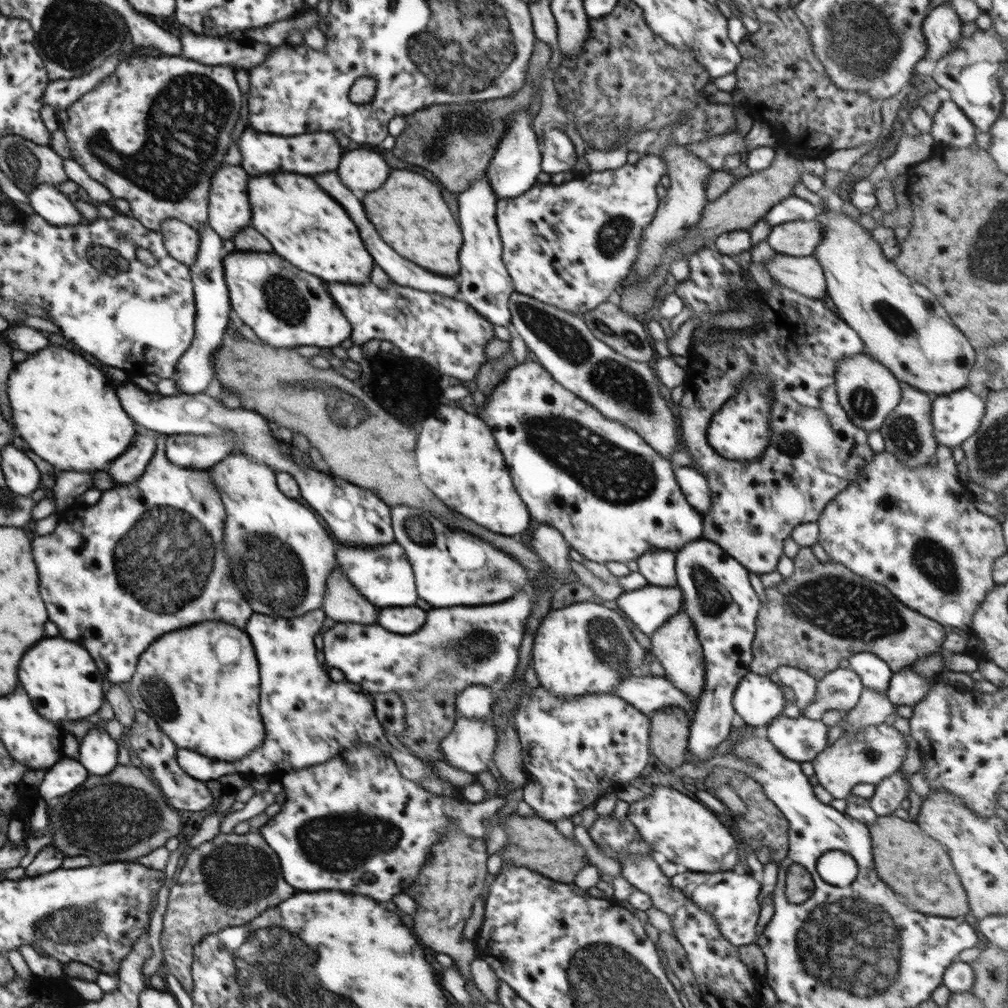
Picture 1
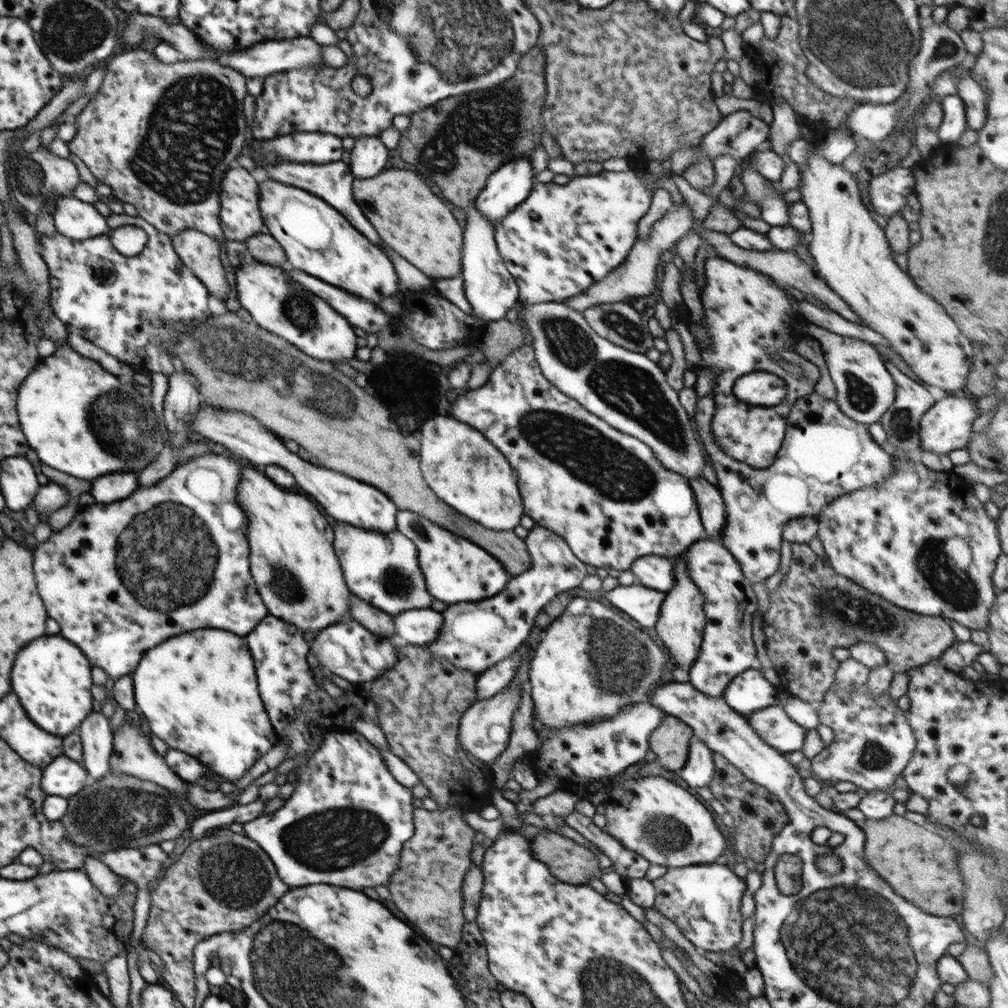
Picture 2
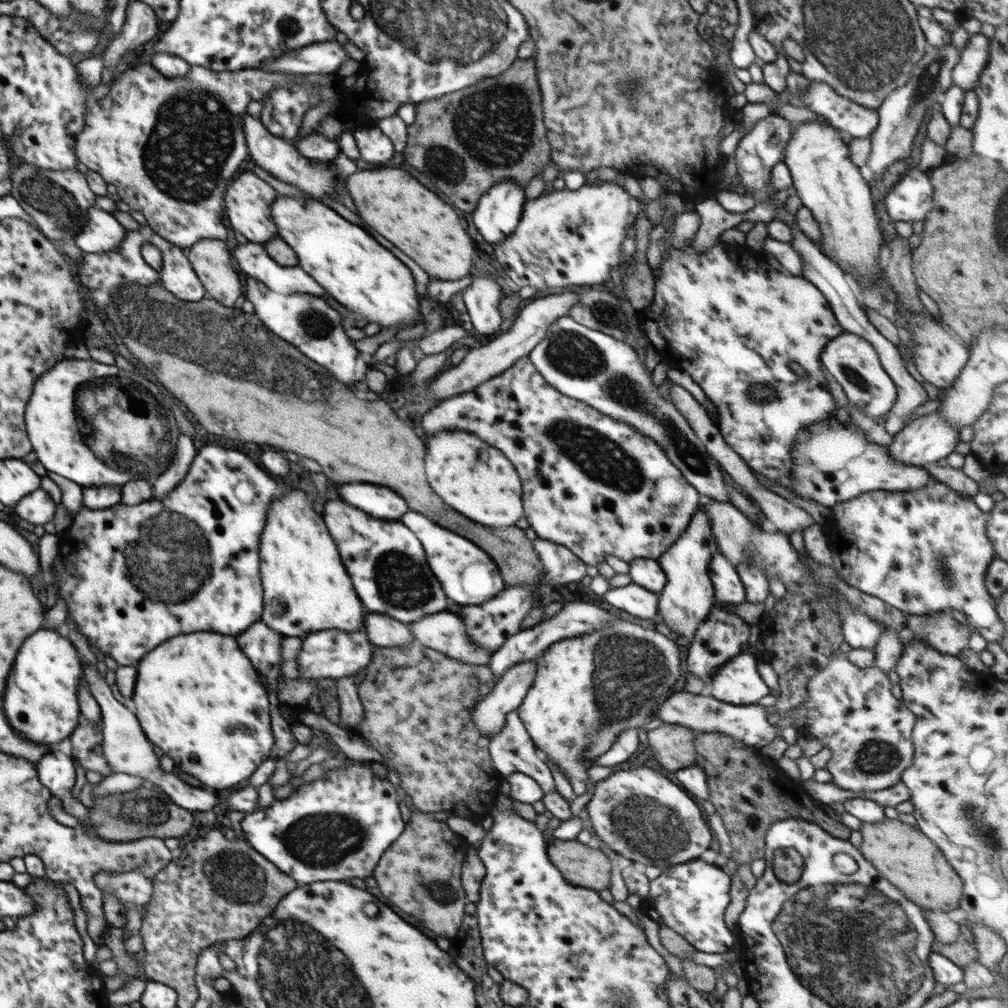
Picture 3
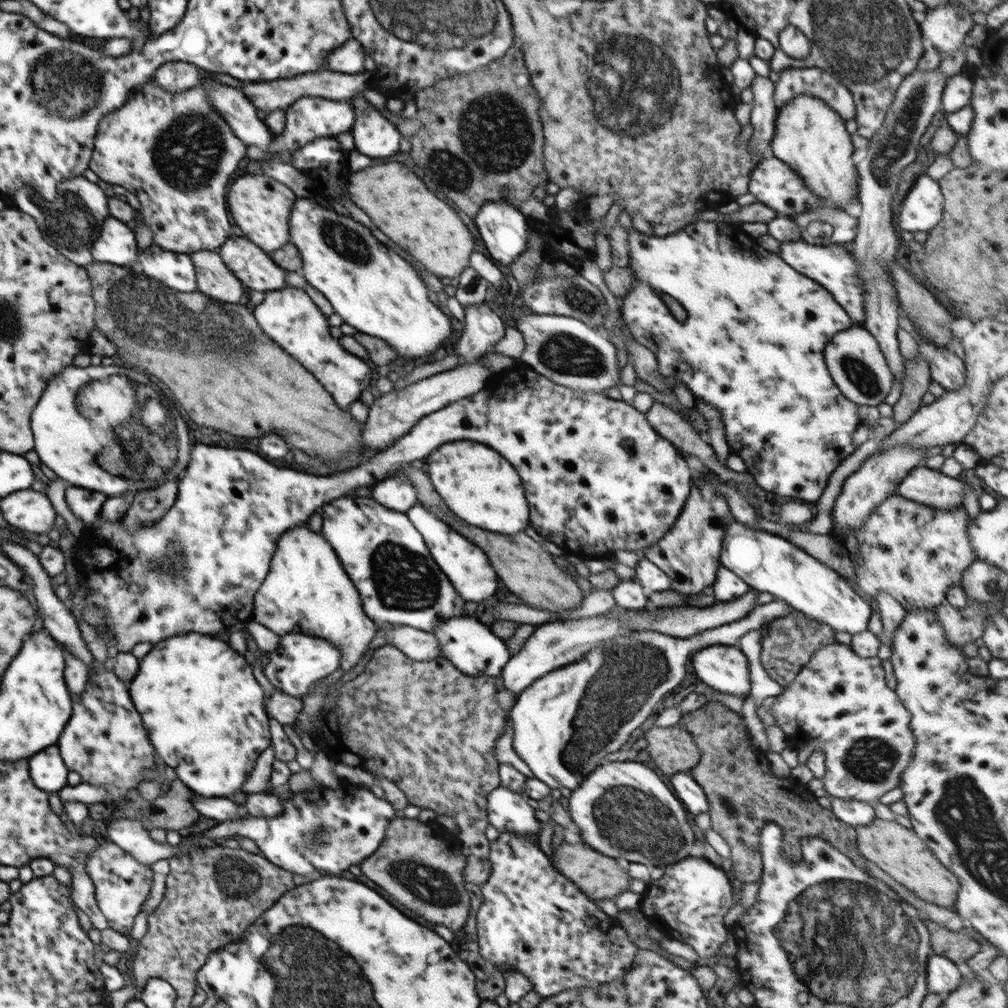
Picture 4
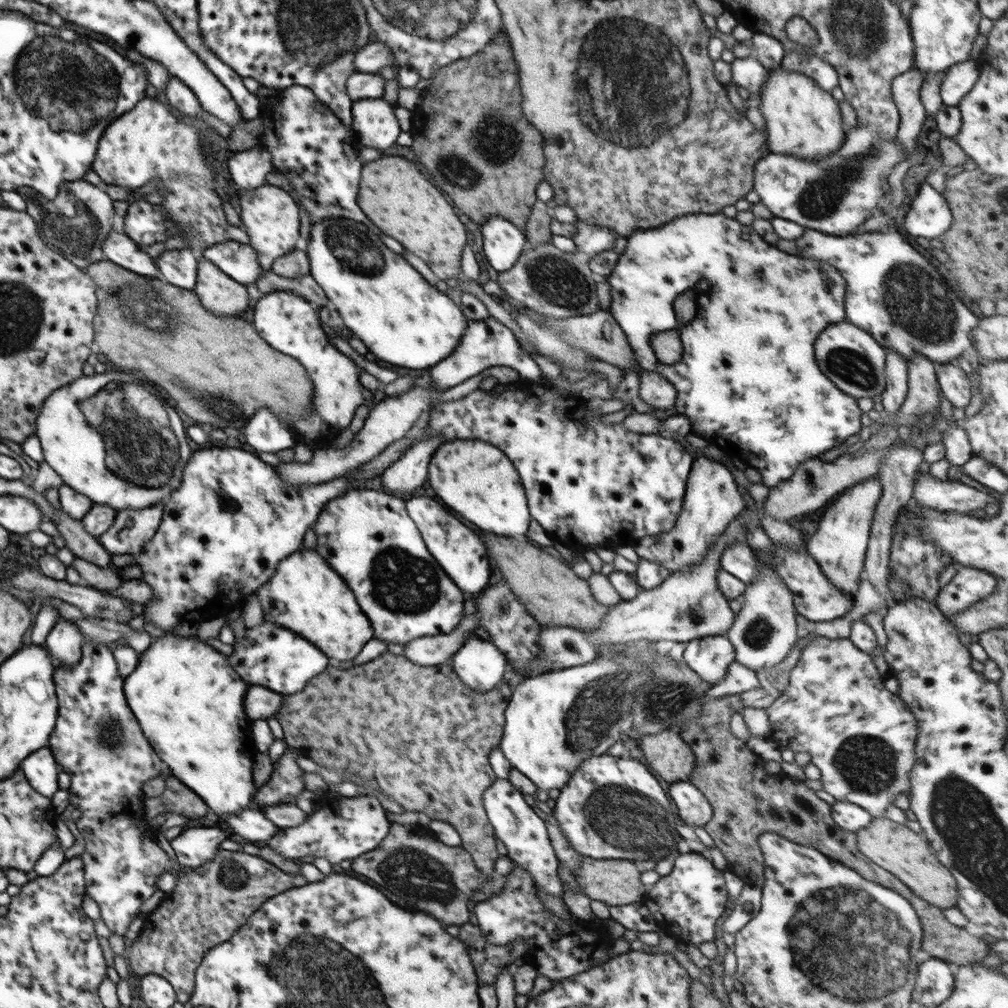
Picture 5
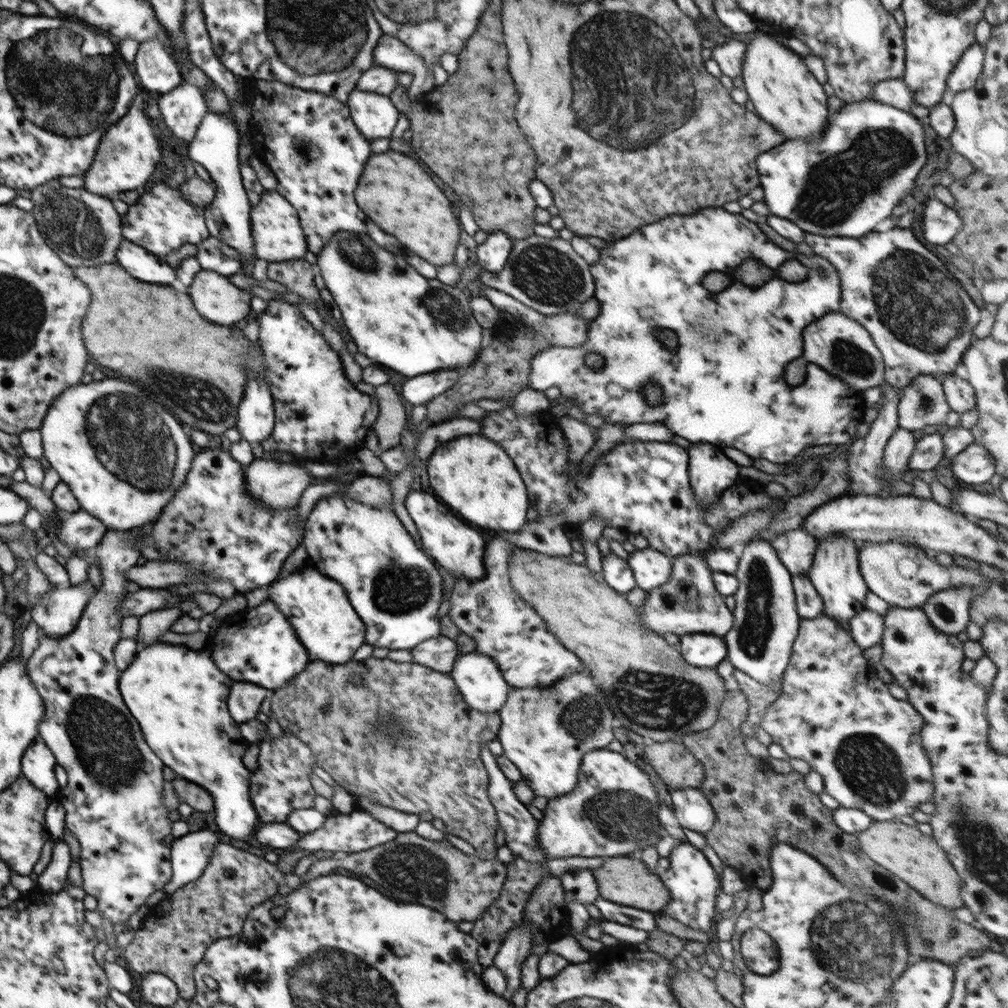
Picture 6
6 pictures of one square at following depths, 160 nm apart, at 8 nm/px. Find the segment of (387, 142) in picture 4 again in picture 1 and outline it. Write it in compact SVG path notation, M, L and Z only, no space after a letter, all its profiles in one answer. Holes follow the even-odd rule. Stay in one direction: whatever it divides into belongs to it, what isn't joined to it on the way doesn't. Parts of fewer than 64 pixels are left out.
M369 146L344 154L338 166L338 176L342 184L346 184L346 188L354 192L358 200L362 200L366 192L378 190L386 182L388 174L390 168L384 161L380 149L376 148L376 152L372 152L372 147Z

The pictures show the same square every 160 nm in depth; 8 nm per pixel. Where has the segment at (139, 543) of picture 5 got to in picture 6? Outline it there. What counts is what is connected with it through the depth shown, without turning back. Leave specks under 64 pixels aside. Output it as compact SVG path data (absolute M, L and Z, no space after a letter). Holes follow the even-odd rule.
M138 528L130 529L129 531L110 529L106 531L103 539L96 546L96 557L98 557L101 562L101 573L103 574L104 579L103 585L97 589L93 598L90 598L89 603L83 610L78 624L70 634L61 636L61 638L50 638L49 636L42 634L38 648L27 660L27 673L46 705L45 716L43 716L43 719L39 722L39 736L44 739L46 746L48 746L48 749L54 754L57 765L62 766L67 772L68 785L64 788L66 794L64 794L64 798L62 798L62 802L64 802L63 808L65 809L65 828L76 835L81 846L79 863L84 881L81 890L84 892L84 895L92 896L97 900L97 911L102 917L105 917L106 920L110 920L113 925L127 923L130 916L132 916L142 904L145 904L152 894L162 890L164 886L170 882L169 880L172 876L171 844L175 838L172 836L171 831L172 822L169 820L170 811L168 811L162 804L164 784L166 782L162 772L164 764L162 764L162 760L160 760L160 758L148 748L148 744L144 742L144 736L142 736L142 732L140 732L140 726L138 726L138 722L134 720L134 716L130 714L130 709L126 706L126 703L122 698L119 689L121 671L117 668L113 655L114 647L121 639L120 626L123 616L121 616L121 612L119 612L119 602L126 594L124 586L126 586L128 580L125 578L125 572L141 562L141 556L139 555L139 552L136 552L136 548L134 548L134 542L137 542L141 536L145 536L145 531L148 530L140 530L140 528Z

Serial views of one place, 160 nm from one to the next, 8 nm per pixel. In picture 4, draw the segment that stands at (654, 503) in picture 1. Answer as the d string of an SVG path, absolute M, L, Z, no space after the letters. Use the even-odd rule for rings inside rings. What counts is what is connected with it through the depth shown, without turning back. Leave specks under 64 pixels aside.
M522 360L517 361L514 366L505 370L500 375L500 382L494 386L484 387L472 396L461 398L452 402L450 405L424 415L405 435L402 435L388 450L384 449L374 456L374 460L368 460L366 464L352 468L350 472L342 472L336 476L310 476L308 472L296 472L290 470L288 466L282 464L272 464L264 458L260 458L254 452L248 450L234 450L234 448L220 448L219 446L208 446L206 441L200 446L193 446L189 463L186 467L186 473L182 479L178 481L178 492L175 503L168 509L167 514L155 522L155 525L142 525L139 529L127 531L121 528L121 521L104 522L100 516L92 522L93 529L90 525L82 530L78 535L78 541L84 543L87 555L83 560L75 557L74 564L78 568L78 572L82 573L88 581L88 595L85 598L85 605L93 602L97 606L106 609L105 624L103 629L114 632L117 640L116 648L119 652L131 652L132 648L138 642L150 642L156 644L157 641L170 638L174 634L190 632L200 632L202 634L215 635L217 632L227 632L246 625L253 619L255 611L254 596L260 585L265 581L266 575L270 568L270 559L280 535L289 528L306 524L308 519L314 512L320 510L323 504L336 500L340 497L350 496L350 490L354 495L354 488L362 488L362 486L372 486L389 476L388 472L392 472L394 467L404 462L412 462L412 460L420 460L426 458L432 450L436 450L438 446L452 442L452 440L474 440L474 442L485 444L493 448L498 454L502 454L504 458L508 458L512 462L513 467L520 475L526 500L529 508L529 524L542 535L545 540L557 544L565 549L568 553L577 556L580 560L602 558L608 551L628 551L638 555L643 555L644 551L652 548L653 544L658 542L678 520L682 509L685 507L686 501L690 496L692 477L688 463L679 453L678 448L674 446L666 437L660 436L654 427L646 419L646 416L638 410L634 410L633 406L623 400L611 399L610 397L595 392L578 392L571 388L566 388L561 384L556 384L552 380L548 380L539 372L531 369Z

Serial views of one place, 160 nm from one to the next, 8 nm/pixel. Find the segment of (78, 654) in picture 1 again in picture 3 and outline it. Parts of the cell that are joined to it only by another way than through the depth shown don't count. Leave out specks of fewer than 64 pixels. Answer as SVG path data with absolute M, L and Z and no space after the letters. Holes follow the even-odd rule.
M38 630L26 638L18 650L10 684L6 682L2 708L19 735L38 744L56 747L78 728L82 714L77 692L82 678L81 657L65 632Z

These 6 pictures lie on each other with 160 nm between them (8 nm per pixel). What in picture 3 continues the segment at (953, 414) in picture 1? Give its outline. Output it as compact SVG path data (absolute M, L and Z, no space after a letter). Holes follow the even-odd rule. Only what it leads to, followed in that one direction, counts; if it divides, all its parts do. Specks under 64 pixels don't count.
M934 412L906 425L895 435L894 442L886 446L886 448L889 450L889 455L898 462L921 467L946 458L959 443L958 435L958 427L955 427L950 421L944 420L938 412Z

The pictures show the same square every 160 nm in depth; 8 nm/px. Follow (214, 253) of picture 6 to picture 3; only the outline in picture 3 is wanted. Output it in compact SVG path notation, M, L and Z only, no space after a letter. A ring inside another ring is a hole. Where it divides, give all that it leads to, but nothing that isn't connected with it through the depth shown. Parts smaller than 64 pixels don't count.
M249 241L246 244L236 243L234 258L240 267L240 274L262 282L270 291L279 293L301 292L316 297L328 297L324 288L310 278L298 265L282 267L268 256L260 243Z

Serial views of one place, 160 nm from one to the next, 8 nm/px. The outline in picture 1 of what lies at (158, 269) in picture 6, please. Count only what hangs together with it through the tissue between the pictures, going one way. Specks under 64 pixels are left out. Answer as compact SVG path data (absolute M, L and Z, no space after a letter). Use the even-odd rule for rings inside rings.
M38 184L27 196L32 212L50 224L76 226L86 222L70 198L58 190L58 184Z

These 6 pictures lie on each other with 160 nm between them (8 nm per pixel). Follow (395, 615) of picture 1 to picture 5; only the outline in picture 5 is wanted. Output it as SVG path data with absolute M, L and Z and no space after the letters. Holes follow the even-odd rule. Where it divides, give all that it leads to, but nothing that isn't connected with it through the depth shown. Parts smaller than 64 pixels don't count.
M470 633L461 649L451 658L454 674L478 692L488 692L504 680L506 655L490 640Z

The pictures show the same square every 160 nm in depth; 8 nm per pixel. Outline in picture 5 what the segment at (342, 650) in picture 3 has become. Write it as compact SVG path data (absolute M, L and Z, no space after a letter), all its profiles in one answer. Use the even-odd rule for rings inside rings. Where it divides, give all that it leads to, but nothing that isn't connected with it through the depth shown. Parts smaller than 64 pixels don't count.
M263 620L258 627L246 630L246 639L235 639L235 644L232 644L235 651L227 658L242 680L251 685L265 686L281 695L294 694L304 689L310 679L329 666L328 656L318 647L275 622Z

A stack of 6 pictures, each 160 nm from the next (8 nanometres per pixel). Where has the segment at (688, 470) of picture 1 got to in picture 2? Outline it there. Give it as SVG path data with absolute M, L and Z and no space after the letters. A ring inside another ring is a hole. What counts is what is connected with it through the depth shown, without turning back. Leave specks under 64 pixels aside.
M704 477L689 479L696 497L697 507L707 537L717 540L721 538L726 524L726 507L719 489Z

